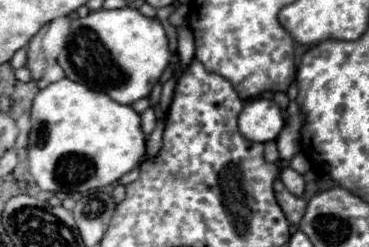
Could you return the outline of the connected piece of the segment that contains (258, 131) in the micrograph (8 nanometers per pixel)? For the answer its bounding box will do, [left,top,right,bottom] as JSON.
[238,98,284,142]

